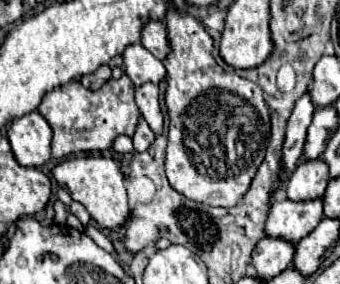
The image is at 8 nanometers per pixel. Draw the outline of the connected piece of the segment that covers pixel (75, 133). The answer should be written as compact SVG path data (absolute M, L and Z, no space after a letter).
M125 74L119 80L111 78L101 88L101 94L89 92L77 80L67 82L45 94L37 110L45 116L45 120L53 128L53 144L51 144L53 158L65 158L77 152L109 150L115 136L119 134L133 136L139 120L139 108L133 96L135 96L135 84Z

